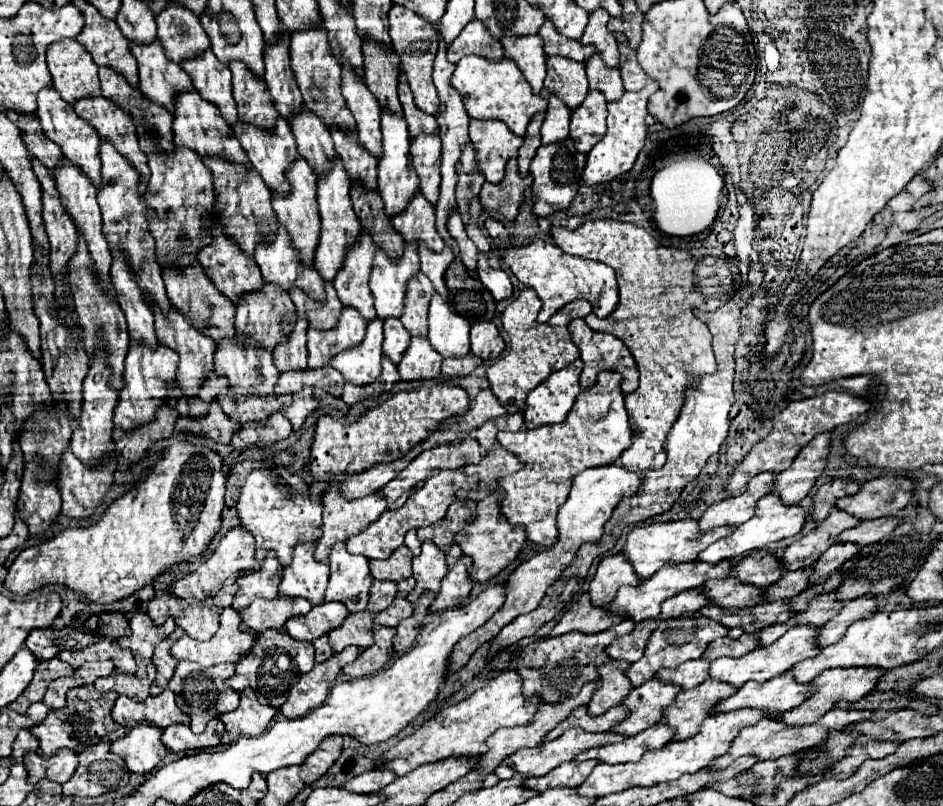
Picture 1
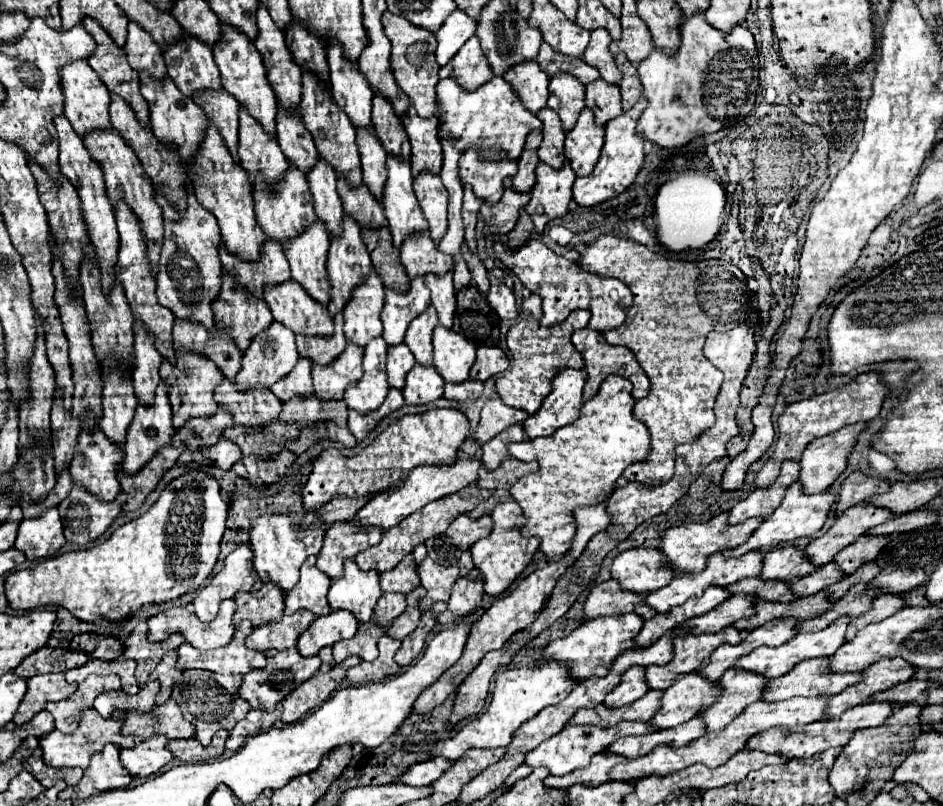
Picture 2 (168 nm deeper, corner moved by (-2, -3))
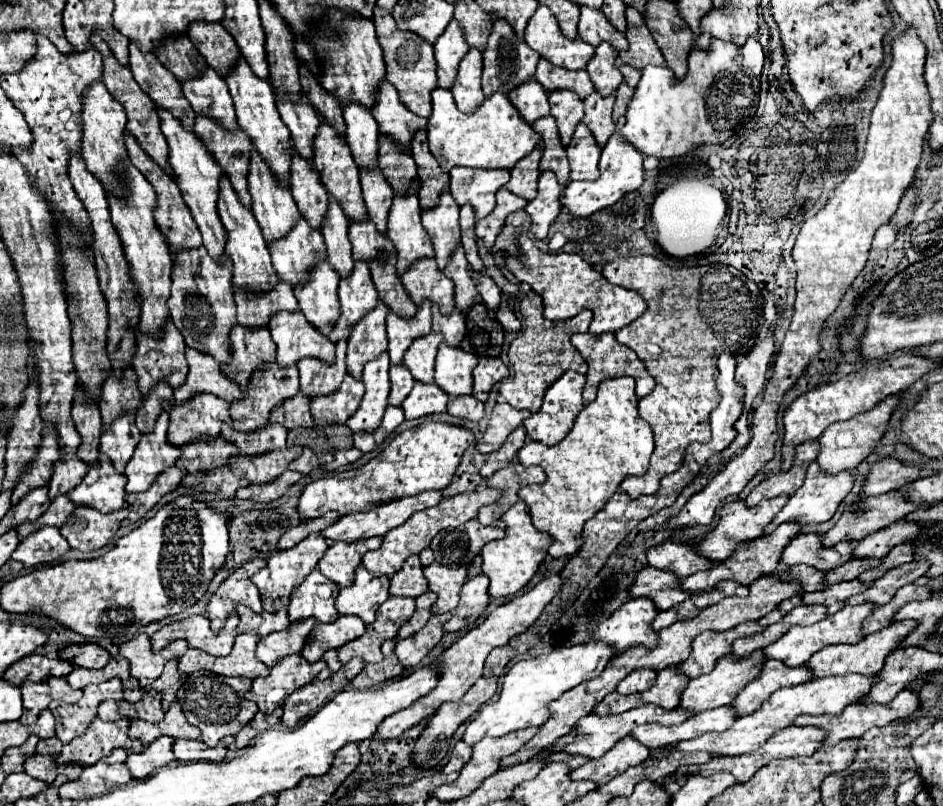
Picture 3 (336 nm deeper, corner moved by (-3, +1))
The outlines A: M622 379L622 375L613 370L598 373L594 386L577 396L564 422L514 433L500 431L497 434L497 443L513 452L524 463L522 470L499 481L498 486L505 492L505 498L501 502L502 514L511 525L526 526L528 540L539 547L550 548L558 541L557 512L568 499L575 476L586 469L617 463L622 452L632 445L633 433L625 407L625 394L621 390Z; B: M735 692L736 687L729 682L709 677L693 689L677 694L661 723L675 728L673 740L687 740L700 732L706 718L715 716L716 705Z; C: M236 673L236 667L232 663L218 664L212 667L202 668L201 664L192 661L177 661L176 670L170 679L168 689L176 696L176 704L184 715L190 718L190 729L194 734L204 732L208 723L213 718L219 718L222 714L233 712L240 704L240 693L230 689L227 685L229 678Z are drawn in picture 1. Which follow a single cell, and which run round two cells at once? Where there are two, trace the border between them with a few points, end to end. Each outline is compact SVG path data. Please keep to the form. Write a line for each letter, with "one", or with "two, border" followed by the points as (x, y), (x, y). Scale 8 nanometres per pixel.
A: one
B: one
C: one

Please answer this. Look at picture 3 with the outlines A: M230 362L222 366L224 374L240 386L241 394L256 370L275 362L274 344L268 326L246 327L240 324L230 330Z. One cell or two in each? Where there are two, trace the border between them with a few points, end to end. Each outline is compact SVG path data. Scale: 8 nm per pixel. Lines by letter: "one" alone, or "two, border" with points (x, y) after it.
A: one

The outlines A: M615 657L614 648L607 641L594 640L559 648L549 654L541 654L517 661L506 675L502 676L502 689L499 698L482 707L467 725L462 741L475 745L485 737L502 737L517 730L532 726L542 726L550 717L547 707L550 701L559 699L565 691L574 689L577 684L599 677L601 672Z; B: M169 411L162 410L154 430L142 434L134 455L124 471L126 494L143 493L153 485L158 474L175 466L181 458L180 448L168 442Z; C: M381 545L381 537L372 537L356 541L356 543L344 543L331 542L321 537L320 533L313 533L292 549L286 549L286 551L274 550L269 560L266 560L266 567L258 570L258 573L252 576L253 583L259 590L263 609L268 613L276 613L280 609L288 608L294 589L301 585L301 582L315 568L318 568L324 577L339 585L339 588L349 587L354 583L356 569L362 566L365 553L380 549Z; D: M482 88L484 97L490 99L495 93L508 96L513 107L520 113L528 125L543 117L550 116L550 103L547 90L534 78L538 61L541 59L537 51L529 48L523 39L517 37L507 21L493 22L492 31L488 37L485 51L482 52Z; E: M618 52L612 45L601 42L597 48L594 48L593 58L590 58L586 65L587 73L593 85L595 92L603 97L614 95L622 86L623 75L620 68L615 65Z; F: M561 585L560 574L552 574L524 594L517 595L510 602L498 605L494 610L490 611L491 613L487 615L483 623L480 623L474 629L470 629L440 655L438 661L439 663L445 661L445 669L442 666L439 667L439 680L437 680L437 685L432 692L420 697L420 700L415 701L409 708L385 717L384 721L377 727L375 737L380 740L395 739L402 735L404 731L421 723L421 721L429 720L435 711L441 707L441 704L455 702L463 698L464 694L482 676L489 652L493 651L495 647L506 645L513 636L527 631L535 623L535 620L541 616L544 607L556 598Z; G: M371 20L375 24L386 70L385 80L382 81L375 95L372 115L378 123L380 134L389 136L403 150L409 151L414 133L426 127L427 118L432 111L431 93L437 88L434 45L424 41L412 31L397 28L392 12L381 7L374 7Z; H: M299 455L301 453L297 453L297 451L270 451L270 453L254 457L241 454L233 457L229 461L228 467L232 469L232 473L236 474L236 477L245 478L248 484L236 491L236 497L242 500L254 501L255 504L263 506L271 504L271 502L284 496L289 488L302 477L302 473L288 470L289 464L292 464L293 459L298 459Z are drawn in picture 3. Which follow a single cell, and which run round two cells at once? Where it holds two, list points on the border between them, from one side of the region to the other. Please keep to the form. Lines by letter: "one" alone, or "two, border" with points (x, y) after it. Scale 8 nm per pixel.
A: one
B: one
C: two, border (332, 542), (318, 561), (318, 567)
D: two, border (533, 78), (531, 77), (517, 85), (508, 95)
E: one
F: one
G: two, border (385, 80), (396, 90), (397, 97), (401, 103), (418, 116), (426, 118)
H: two, border (287, 470), (269, 482), (248, 484)

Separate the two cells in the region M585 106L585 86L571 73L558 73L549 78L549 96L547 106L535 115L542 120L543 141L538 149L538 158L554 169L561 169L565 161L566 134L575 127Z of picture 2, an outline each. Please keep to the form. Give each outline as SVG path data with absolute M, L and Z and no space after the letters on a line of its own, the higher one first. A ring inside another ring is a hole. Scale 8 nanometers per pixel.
M558 73L549 78L549 109L559 113L565 131L575 127L585 106L585 86L571 73Z
M548 106L535 115L542 120L543 141L538 149L538 158L554 169L561 169L565 161L565 131L559 113Z

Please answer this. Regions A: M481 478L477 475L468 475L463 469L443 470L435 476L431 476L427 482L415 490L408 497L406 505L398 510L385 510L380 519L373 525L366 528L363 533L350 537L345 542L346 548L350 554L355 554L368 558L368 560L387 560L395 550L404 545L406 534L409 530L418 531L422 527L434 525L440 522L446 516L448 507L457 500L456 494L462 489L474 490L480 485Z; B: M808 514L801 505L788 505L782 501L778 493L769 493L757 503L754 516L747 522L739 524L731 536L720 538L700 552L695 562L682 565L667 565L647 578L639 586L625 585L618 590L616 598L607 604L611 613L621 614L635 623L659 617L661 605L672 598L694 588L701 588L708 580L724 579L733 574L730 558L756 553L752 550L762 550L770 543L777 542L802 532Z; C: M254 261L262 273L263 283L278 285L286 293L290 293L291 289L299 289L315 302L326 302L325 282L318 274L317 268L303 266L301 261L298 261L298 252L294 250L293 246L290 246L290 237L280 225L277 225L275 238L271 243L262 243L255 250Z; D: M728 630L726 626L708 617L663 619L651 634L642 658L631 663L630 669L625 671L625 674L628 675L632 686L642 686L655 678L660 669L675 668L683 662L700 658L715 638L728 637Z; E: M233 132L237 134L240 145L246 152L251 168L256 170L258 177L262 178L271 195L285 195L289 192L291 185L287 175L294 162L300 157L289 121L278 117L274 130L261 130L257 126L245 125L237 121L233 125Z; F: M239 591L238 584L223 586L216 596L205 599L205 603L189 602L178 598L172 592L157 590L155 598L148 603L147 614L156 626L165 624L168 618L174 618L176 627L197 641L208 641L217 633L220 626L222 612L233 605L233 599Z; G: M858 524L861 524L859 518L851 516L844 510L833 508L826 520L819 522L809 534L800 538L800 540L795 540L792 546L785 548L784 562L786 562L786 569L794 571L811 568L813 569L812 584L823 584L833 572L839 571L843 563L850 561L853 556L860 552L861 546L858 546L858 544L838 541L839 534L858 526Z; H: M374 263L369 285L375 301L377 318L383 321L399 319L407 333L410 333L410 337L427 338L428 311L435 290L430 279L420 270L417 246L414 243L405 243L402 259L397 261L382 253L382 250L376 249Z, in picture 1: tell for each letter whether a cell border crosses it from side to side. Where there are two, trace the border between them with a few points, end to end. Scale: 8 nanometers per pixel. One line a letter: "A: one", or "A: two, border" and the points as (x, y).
A: one
B: two, border (729, 560), (721, 559), (713, 564), (706, 561), (697, 561)
C: one
D: one
E: one
F: one
G: two, border (837, 542), (831, 545), (809, 567)
H: two, border (420, 271), (406, 284), (403, 309), (401, 316), (398, 318)

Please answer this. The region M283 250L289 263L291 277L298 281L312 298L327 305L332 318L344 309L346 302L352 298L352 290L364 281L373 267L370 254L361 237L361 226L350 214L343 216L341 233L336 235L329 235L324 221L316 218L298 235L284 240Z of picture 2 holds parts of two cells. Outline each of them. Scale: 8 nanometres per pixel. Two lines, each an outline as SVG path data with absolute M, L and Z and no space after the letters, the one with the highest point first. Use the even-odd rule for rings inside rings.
M345 214L341 221L341 233L330 236L326 261L327 281L329 284L329 300L327 304L331 317L341 312L346 302L352 298L352 290L362 283L372 268L372 260L361 237L361 226L350 214Z
M316 218L313 223L307 225L298 235L283 241L283 250L289 263L291 277L298 281L299 285L304 287L312 298L316 298L316 301L323 305L328 304L330 295L326 273L330 236L324 221Z

